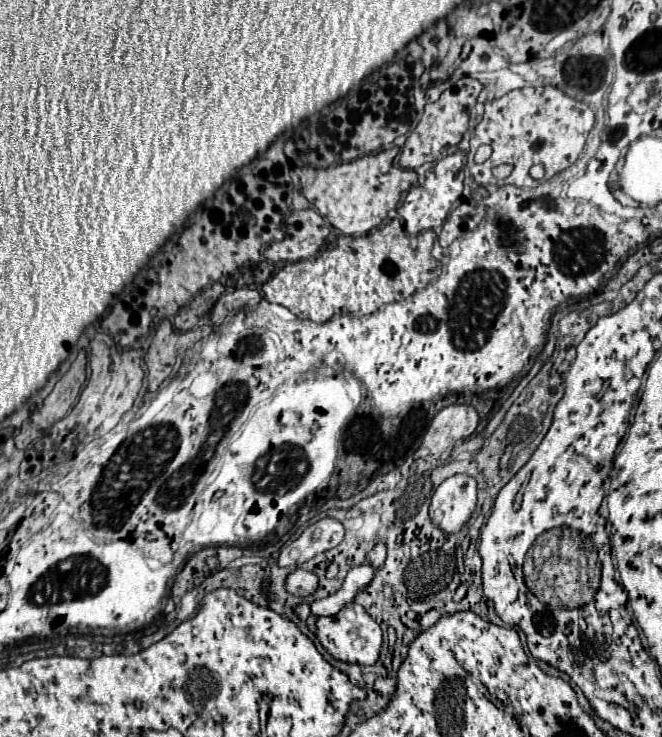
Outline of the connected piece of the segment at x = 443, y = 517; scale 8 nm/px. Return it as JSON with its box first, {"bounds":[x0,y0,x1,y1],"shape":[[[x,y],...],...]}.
{"bounds":[430,475,476,531],"shape":[[[452,475],[442,481],[430,503],[430,519],[444,531],[462,531],[476,509],[476,479]]]}

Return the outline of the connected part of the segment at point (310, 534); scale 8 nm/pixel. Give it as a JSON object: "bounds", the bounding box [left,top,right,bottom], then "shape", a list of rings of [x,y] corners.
{"bounds":[277,517,344,567],"shape":[[[324,517],[310,527],[290,545],[281,549],[277,563],[280,567],[300,566],[315,556],[336,547],[344,539],[344,527],[334,517]]]}

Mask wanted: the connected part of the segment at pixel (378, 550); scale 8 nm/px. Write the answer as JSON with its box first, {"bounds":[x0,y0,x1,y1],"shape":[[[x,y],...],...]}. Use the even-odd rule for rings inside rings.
{"bounds":[367,543,387,568],"shape":[[[382,543],[375,545],[374,548],[368,553],[367,557],[369,564],[373,568],[378,568],[384,563],[387,557],[386,546]]]}

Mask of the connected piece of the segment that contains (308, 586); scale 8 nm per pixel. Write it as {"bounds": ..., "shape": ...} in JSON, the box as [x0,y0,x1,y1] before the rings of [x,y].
{"bounds":[286,567,318,597],"shape":[[[298,567],[296,571],[292,571],[288,575],[286,589],[288,589],[288,593],[292,593],[296,597],[308,597],[318,589],[318,575]]]}

